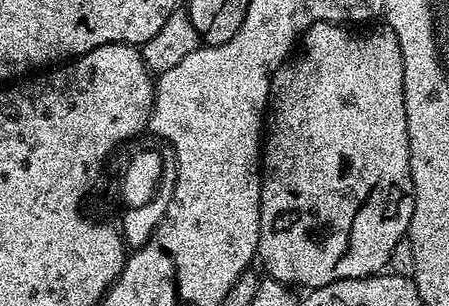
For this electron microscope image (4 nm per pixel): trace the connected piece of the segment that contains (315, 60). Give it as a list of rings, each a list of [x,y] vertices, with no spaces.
[[[316,22],[310,30],[301,35],[299,42],[305,50],[298,49],[296,53],[286,60],[276,72],[273,73],[273,82],[269,85],[269,104],[267,107],[267,129],[263,134],[263,149],[261,152],[261,215],[259,216],[259,244],[257,245],[257,258],[265,265],[264,273],[276,281],[285,283],[290,288],[305,286],[309,290],[318,290],[339,280],[352,278],[366,278],[372,274],[382,273],[391,260],[391,252],[395,252],[395,244],[400,238],[406,237],[411,224],[411,216],[415,208],[415,196],[411,184],[411,160],[409,159],[409,137],[407,136],[407,108],[405,107],[405,89],[403,88],[403,52],[399,48],[397,33],[388,28],[382,30],[369,30],[373,28],[350,28],[345,24],[335,22]]]

